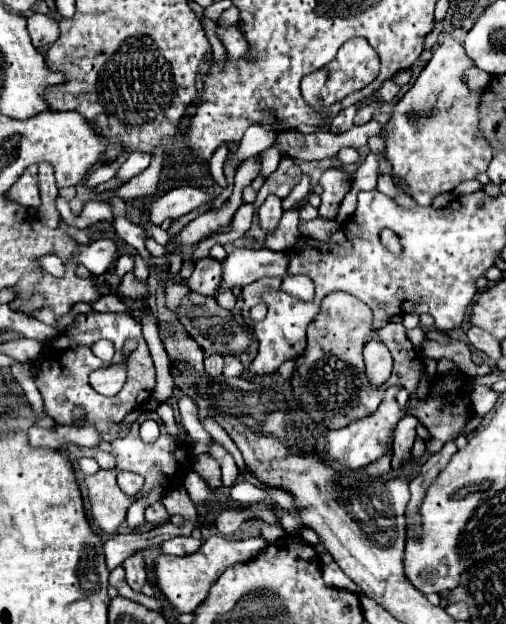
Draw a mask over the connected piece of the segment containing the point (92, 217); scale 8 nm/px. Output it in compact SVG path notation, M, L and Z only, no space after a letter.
M57 198L56 207L60 212L60 217L73 227L79 227L79 229L87 229L89 225L93 225L95 221L113 221L113 211L111 211L111 205L109 203L101 203L101 201L91 201L83 207L81 215L75 216L69 206L69 202Z

